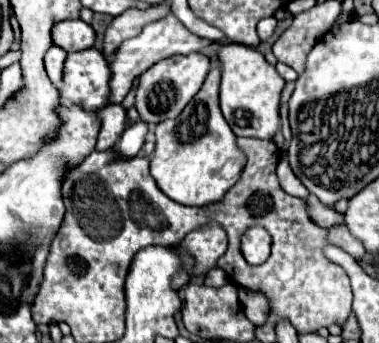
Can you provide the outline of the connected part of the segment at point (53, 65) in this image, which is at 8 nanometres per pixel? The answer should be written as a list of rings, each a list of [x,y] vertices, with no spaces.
[[[50,47],[50,51],[44,57],[44,65],[46,65],[46,73],[50,77],[50,81],[54,83],[54,87],[62,89],[64,81],[62,81],[62,73],[64,73],[64,63],[66,63],[66,51],[60,47]]]

